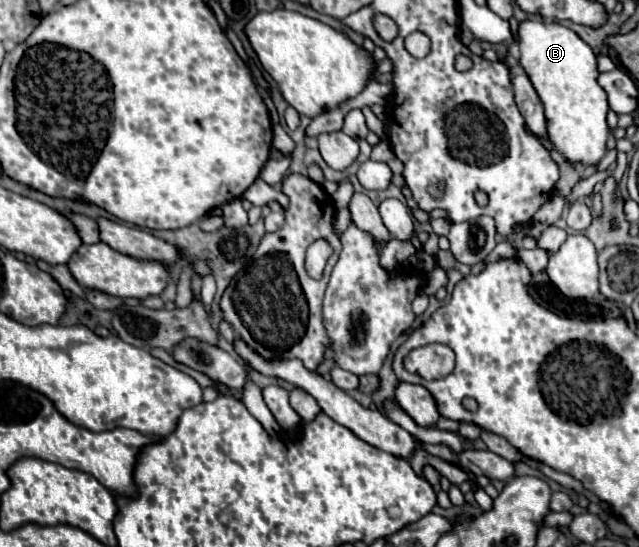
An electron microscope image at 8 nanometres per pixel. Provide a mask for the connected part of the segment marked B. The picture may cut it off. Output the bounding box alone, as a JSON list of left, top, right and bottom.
[517,21,609,165]

